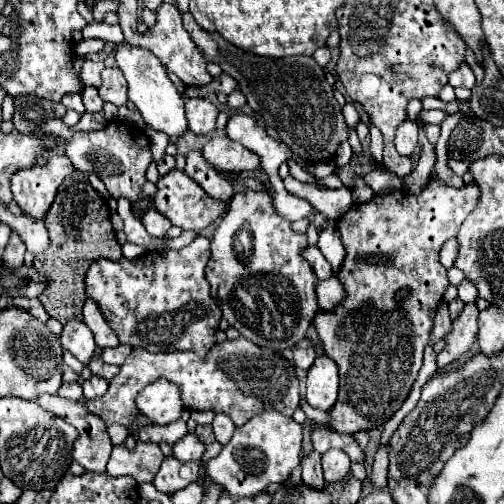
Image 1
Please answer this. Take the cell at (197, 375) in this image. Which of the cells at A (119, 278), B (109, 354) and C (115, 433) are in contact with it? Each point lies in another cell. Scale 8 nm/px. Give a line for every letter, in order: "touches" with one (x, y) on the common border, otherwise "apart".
A: touches (175, 351)
B: touches (126, 356)
C: touches (121, 424)

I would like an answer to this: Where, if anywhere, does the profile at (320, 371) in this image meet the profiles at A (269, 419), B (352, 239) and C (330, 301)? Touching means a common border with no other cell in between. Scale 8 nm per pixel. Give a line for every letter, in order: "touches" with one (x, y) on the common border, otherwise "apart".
A: apart
B: touches (338, 377)
C: apart

